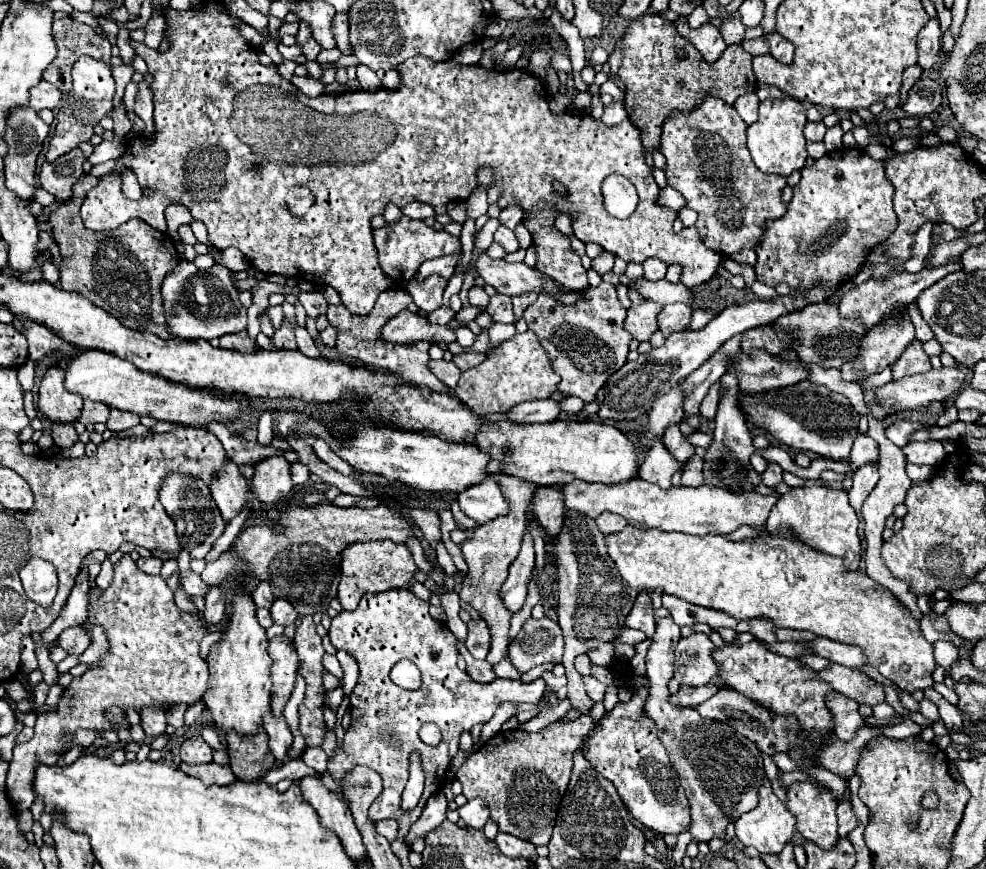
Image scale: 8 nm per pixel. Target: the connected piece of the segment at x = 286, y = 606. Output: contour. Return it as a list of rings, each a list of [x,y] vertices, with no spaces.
[[[276,598],[276,600],[274,600],[270,612],[272,612],[274,622],[276,622],[276,624],[282,624],[282,626],[288,626],[288,624],[292,624],[292,622],[298,618],[298,612],[294,610],[294,606],[292,606],[290,602],[282,600],[282,598]]]

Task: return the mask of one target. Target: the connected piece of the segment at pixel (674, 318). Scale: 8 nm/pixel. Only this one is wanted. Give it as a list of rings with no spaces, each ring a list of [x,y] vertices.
[[[670,304],[670,306],[664,306],[658,312],[658,330],[664,336],[670,336],[674,332],[688,330],[690,320],[692,320],[692,308],[690,306],[686,306],[686,304]]]

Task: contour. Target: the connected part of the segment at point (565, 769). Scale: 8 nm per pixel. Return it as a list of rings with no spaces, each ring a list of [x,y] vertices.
[[[580,716],[570,722],[550,724],[536,734],[524,730],[498,732],[458,770],[456,778],[462,782],[464,796],[468,800],[482,798],[502,832],[528,840],[534,846],[546,846],[552,836],[558,804],[570,782],[572,754],[582,746],[582,738],[592,726],[594,720],[590,716]]]

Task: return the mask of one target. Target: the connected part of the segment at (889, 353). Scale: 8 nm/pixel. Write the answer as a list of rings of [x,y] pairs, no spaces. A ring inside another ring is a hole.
[[[904,314],[900,318],[900,324],[896,320],[886,320],[882,326],[876,326],[866,332],[860,344],[860,352],[854,360],[840,366],[842,380],[844,382],[862,382],[868,376],[884,370],[886,366],[894,364],[898,356],[904,352],[904,348],[914,340],[914,326]]]

